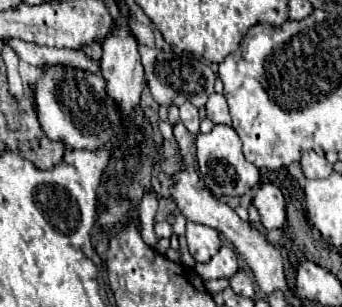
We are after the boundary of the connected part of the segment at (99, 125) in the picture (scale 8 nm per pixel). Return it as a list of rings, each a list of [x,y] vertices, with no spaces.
[[[65,65],[43,67],[43,73],[31,93],[43,133],[51,141],[61,141],[65,149],[111,149],[111,153],[115,153],[119,147],[127,153],[137,151],[145,141],[145,129],[131,125],[133,117],[123,115],[119,105],[107,95],[105,85],[107,83],[101,75],[89,71]]]

